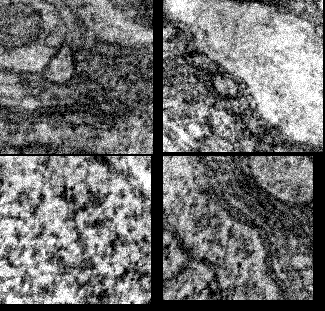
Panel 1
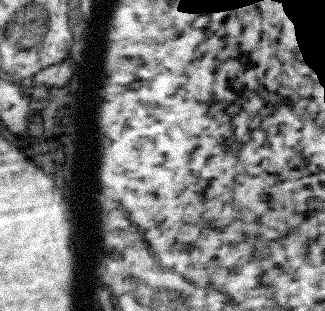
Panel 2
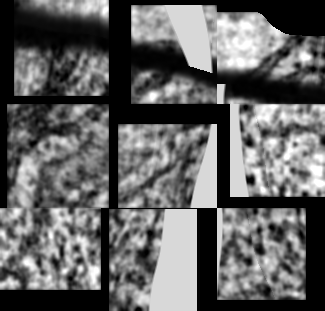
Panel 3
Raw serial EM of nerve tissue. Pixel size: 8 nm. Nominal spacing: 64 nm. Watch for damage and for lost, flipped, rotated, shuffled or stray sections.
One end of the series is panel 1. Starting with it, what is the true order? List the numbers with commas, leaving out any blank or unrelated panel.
1, 2, 3

